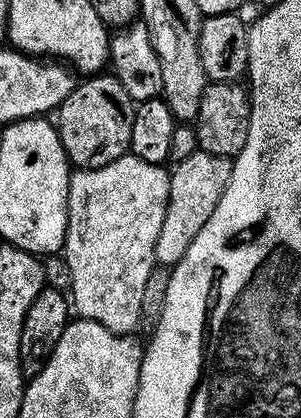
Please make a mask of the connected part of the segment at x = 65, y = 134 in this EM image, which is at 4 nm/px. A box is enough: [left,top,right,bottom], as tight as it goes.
[57,74,135,169]

